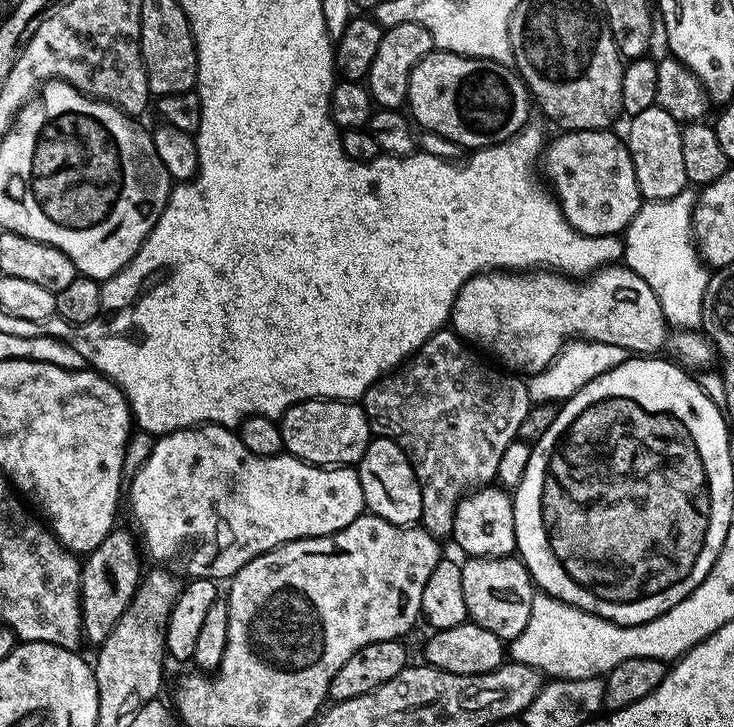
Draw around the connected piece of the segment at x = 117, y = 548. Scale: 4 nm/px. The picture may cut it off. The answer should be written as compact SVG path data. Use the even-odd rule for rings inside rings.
M121 526L113 527L111 534L107 536L92 552L87 553L80 570L80 618L82 632L92 646L99 646L114 630L118 618L130 606L134 598L136 588L142 579L142 567L140 568L141 549L138 540Z

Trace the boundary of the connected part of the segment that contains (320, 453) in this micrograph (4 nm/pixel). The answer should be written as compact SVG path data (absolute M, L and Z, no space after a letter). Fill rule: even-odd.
M303 400L293 408L284 411L278 420L284 452L298 460L317 466L356 466L368 448L368 441L373 439L371 428L363 407L359 403L347 400Z

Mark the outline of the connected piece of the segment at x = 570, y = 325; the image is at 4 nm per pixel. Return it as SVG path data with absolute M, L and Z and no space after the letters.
M605 266L591 273L587 278L573 278L555 270L528 270L523 274L516 270L492 270L487 274L477 274L470 277L460 288L460 293L456 295L456 300L452 303L450 328L461 340L475 346L481 353L491 357L493 361L501 360L501 362L496 362L516 374L543 372L545 368L552 365L552 360L560 353L560 349L573 338L590 340L593 344L613 344L619 348L625 348L629 354L656 354L659 353L656 351L667 342L668 332L670 333L670 326L662 314L662 306L654 294L654 290L650 290L650 286L646 286L646 282L642 278L638 278L638 274L634 274L627 266Z

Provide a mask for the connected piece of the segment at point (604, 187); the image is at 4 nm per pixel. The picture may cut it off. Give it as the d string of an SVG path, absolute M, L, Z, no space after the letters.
M612 130L565 131L542 153L542 172L556 203L570 226L584 236L615 237L623 233L642 203L627 143L614 133Z

